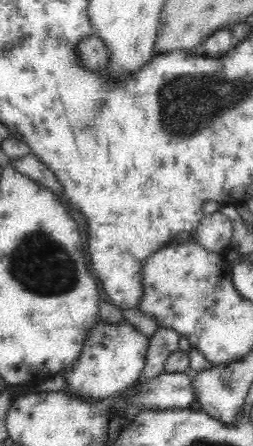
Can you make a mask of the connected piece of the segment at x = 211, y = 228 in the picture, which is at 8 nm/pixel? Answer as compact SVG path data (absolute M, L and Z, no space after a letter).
M221 212L212 216L204 215L198 228L192 234L192 240L200 245L200 248L225 255L231 248L231 240L234 234L234 221Z

